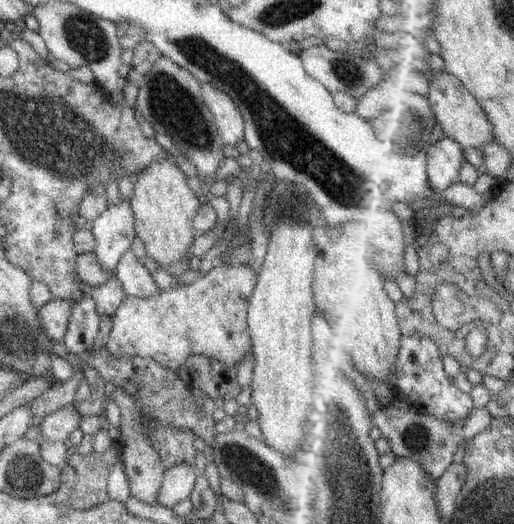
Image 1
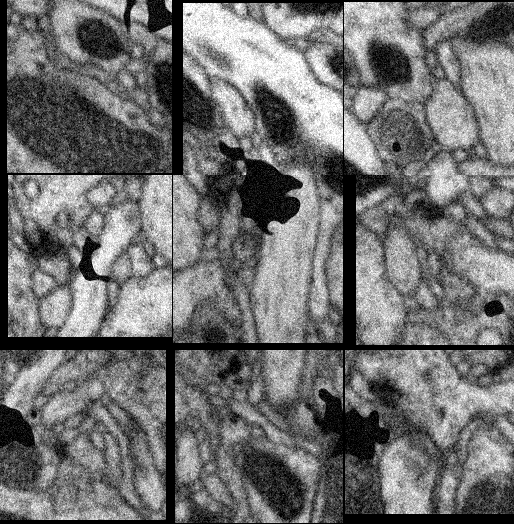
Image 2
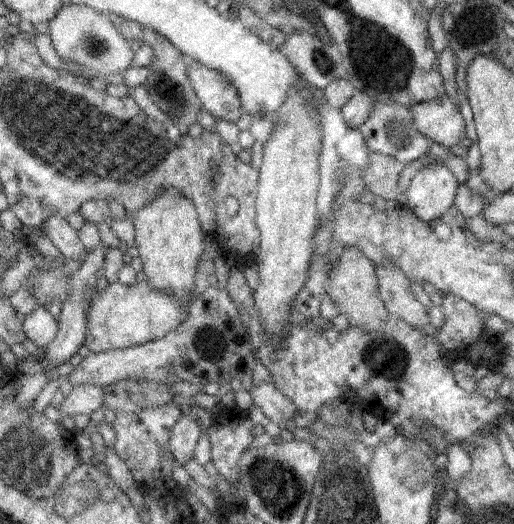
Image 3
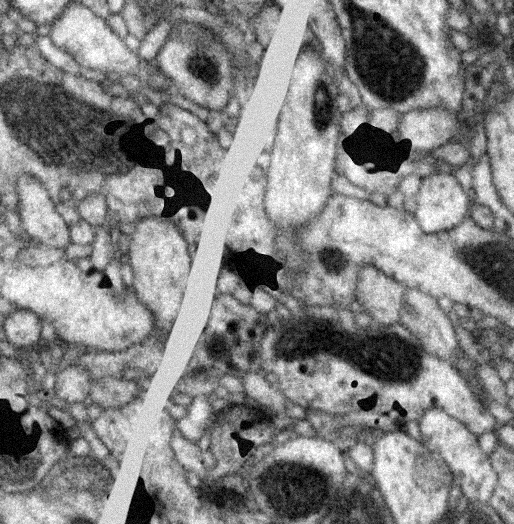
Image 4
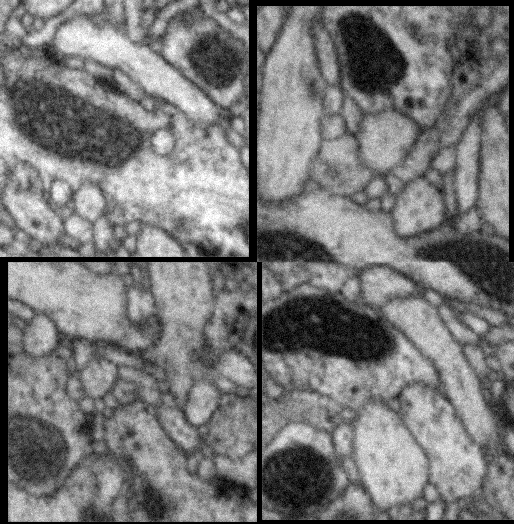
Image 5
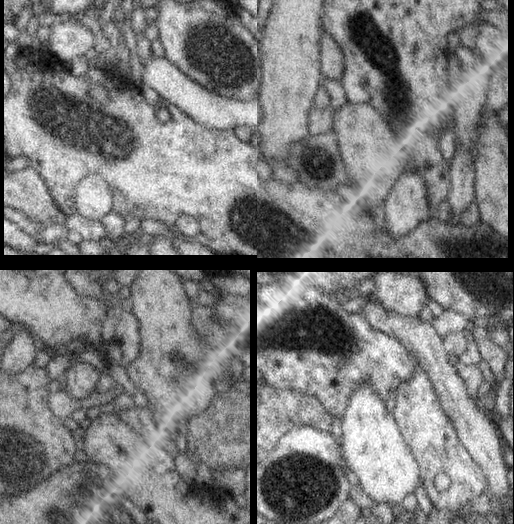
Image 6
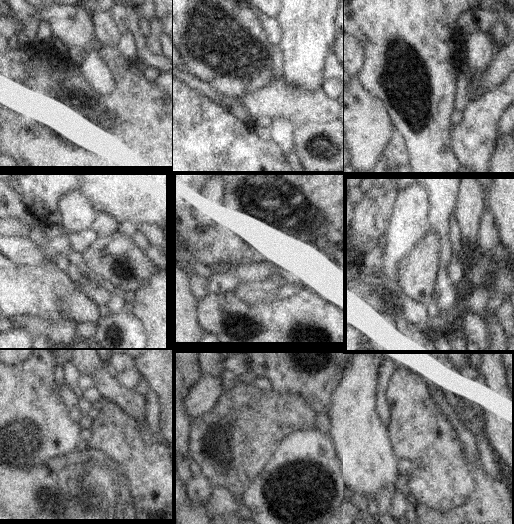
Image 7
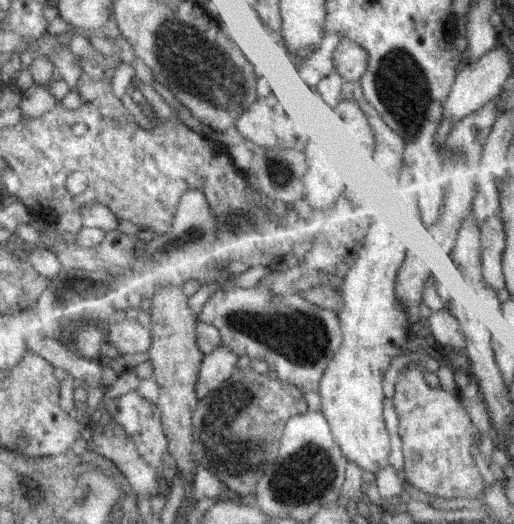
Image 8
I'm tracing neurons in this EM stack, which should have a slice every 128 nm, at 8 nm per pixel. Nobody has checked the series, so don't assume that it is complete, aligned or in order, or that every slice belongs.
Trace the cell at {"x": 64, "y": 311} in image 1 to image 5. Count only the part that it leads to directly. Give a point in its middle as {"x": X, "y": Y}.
{"x": 42, "y": 336}

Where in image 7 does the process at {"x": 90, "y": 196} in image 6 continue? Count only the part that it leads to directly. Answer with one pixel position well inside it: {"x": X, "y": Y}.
{"x": 79, "y": 215}

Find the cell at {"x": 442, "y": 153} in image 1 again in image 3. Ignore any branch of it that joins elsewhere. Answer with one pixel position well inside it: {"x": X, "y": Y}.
{"x": 431, "y": 191}

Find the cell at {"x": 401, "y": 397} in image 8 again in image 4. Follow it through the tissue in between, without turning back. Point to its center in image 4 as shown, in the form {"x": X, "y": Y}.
{"x": 471, "y": 467}

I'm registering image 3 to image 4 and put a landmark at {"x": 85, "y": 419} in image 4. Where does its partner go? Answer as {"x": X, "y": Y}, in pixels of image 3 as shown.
{"x": 99, "y": 425}

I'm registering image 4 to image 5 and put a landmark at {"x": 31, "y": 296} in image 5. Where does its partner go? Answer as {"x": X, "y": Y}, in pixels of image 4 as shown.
{"x": 12, "y": 295}

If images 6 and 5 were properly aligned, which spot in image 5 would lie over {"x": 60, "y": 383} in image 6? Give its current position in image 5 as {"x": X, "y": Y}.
{"x": 79, "y": 369}

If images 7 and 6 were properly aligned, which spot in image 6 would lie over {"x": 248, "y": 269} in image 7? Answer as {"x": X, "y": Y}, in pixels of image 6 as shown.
{"x": 238, "y": 278}

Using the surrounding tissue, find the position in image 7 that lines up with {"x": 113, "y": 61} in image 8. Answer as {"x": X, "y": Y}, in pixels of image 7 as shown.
{"x": 132, "y": 33}

